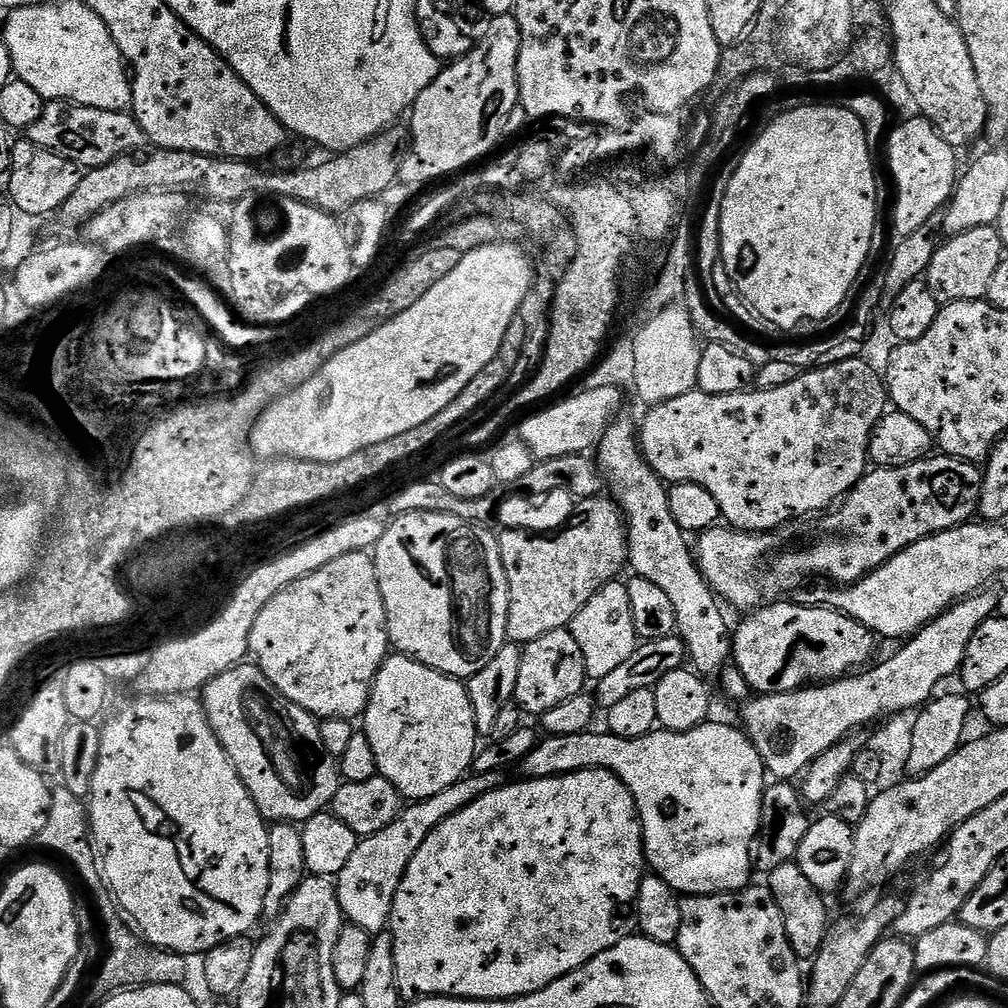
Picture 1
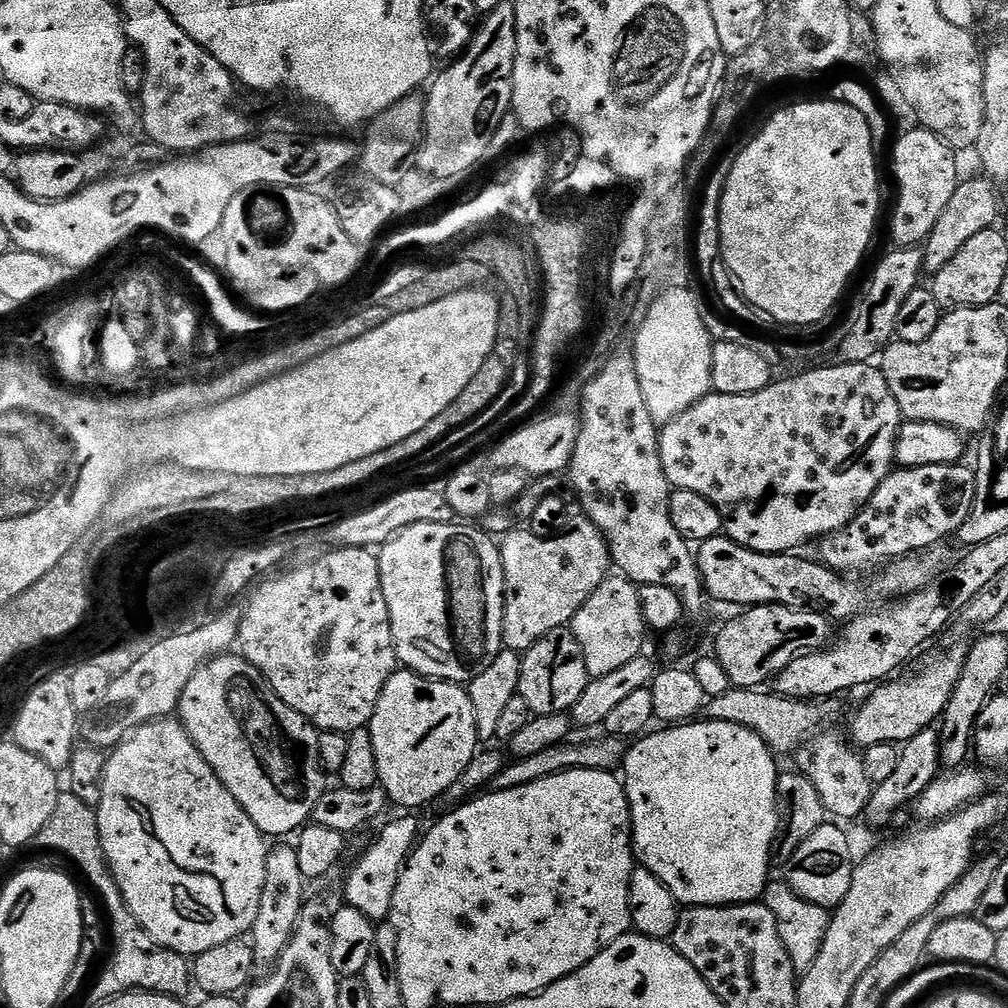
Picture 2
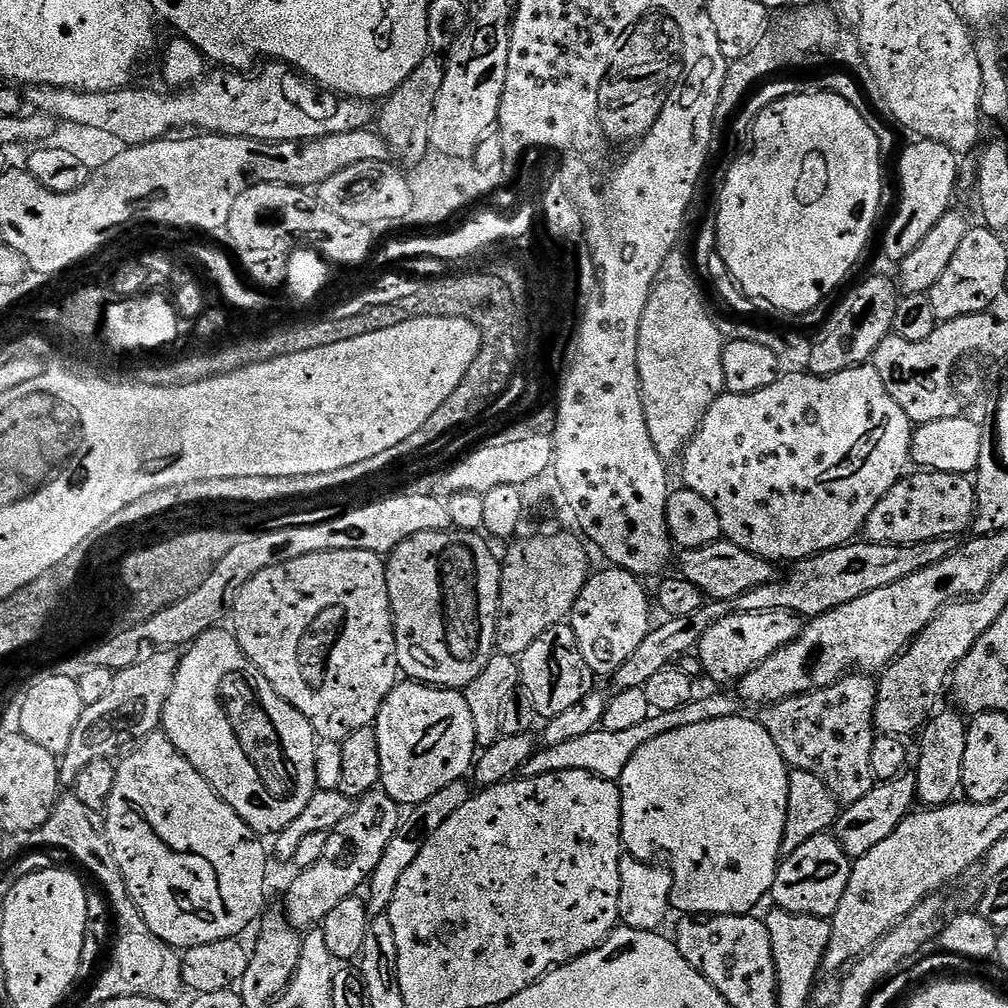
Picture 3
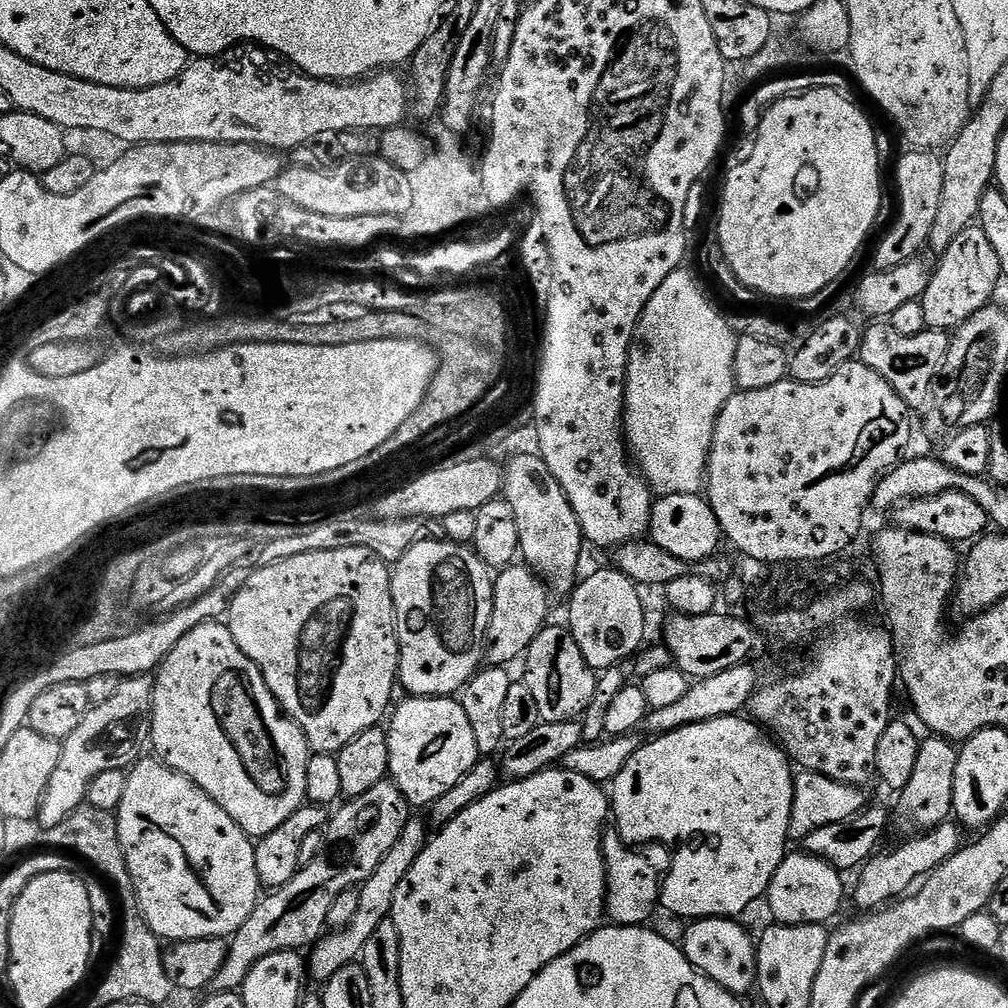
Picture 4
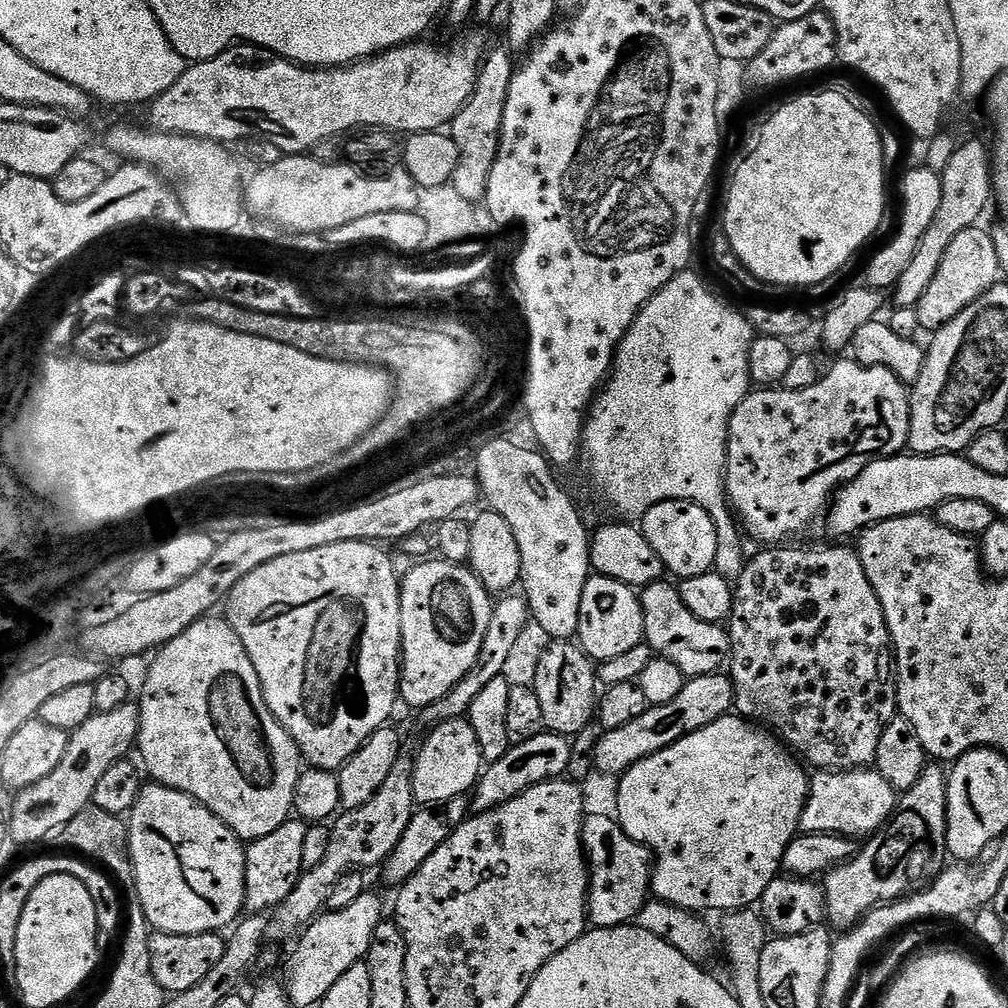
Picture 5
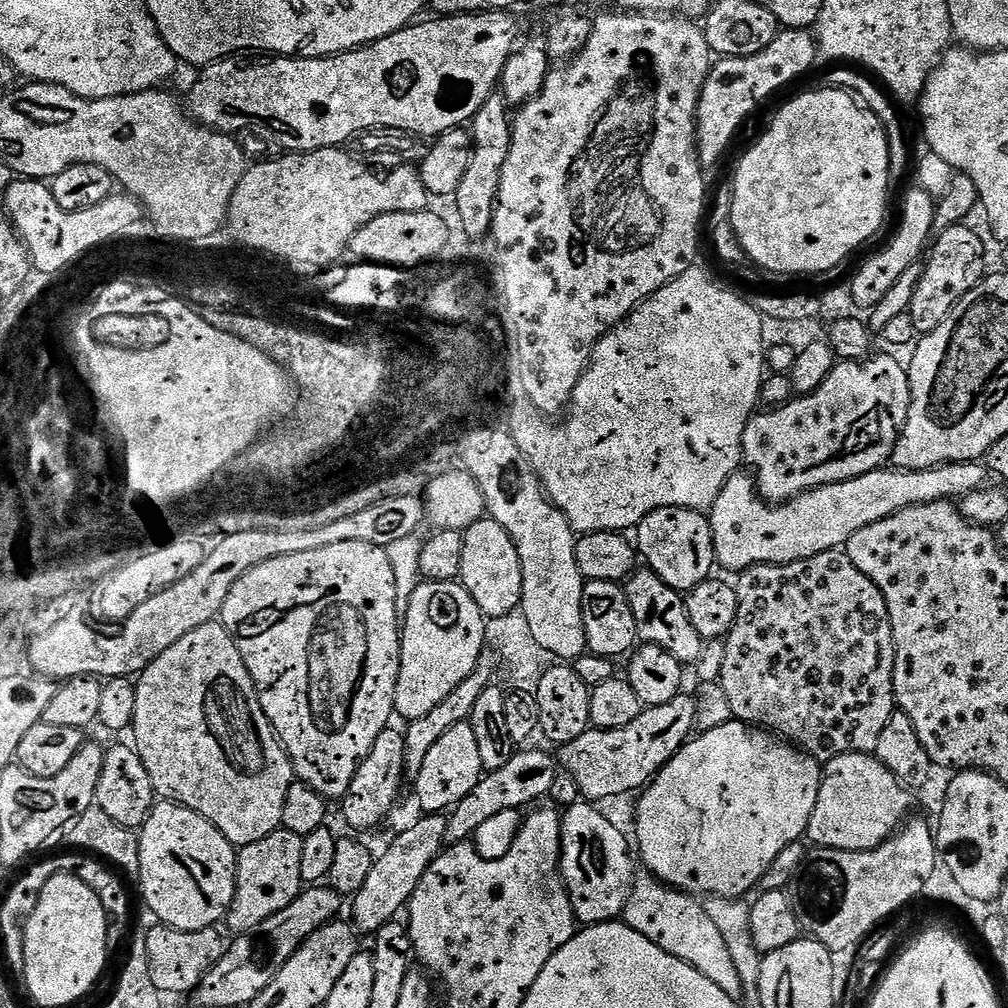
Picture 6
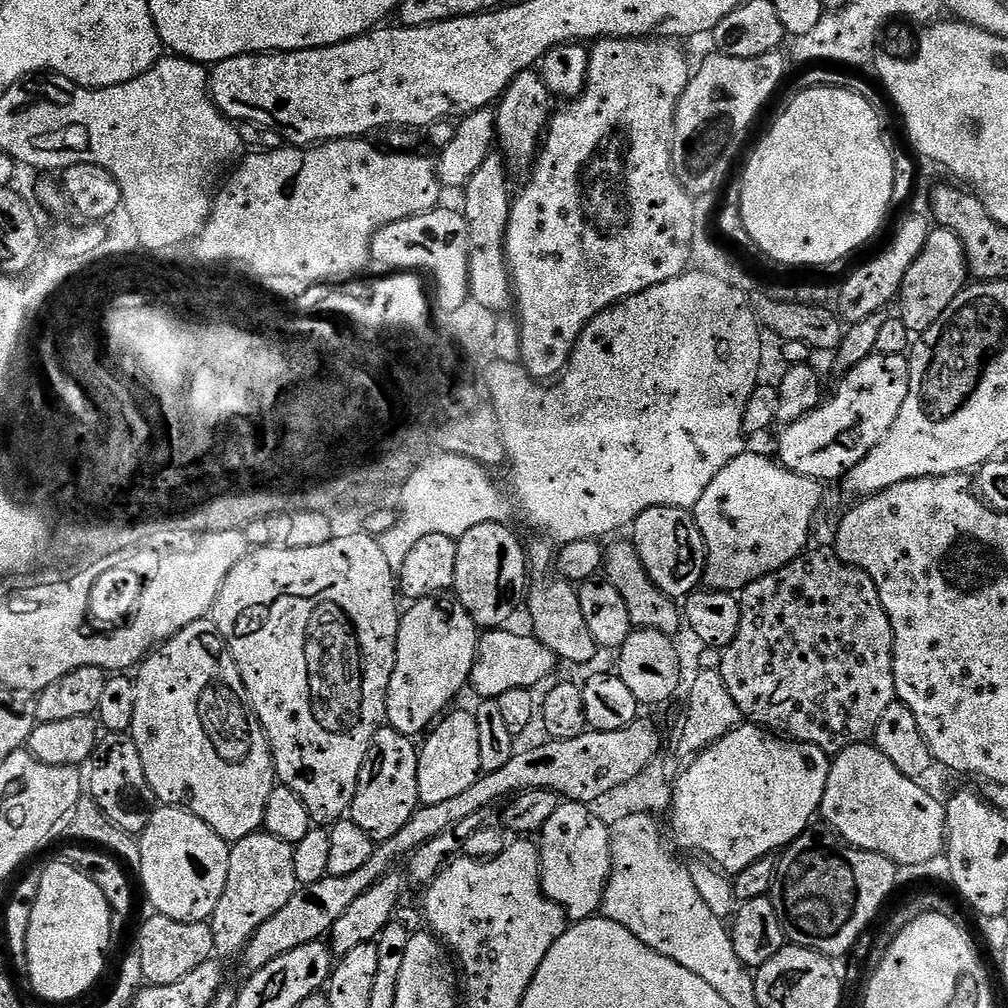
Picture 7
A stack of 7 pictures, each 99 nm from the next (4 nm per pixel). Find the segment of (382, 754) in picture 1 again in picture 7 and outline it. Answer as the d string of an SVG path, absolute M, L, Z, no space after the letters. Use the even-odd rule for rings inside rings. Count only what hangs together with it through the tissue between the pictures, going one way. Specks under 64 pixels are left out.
M449 711L427 733L428 741L419 749L418 762L418 794L421 805L446 802L450 798L458 798L469 786L480 777L478 762L478 722L471 711Z

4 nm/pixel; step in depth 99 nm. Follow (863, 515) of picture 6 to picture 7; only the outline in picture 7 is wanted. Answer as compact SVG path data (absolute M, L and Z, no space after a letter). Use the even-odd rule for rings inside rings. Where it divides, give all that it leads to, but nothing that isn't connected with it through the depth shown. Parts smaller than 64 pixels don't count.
M745 450L698 498L694 515L708 551L703 583L709 589L739 594L750 582L803 556L809 547L816 515L824 504L825 485L794 474L769 456Z

